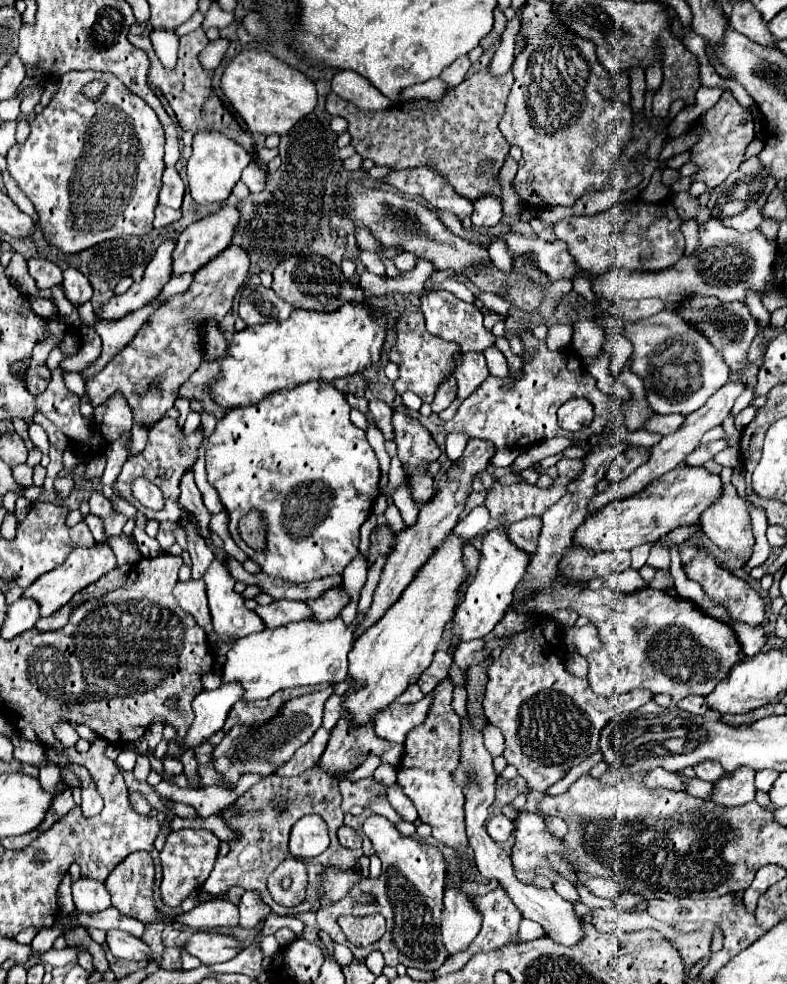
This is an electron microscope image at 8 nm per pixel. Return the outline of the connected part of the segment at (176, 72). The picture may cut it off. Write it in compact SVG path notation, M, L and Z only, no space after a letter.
M137 23L139 27L139 47L149 55L149 61L151 61L151 67L149 67L149 81L161 89L161 93L167 97L169 105L173 107L177 119L179 119L179 125L183 131L191 131L191 133L197 133L197 131L219 131L223 133L225 137L241 143L243 147L247 147L247 151L253 151L253 141L251 137L239 127L239 123L233 119L233 115L229 113L229 109L223 107L223 103L219 101L219 97L213 93L211 89L211 71L205 71L201 65L199 65L199 51L209 43L207 37L205 37L205 31L203 29L197 29L185 37L179 39L179 63L173 71L167 71L163 69L163 65L159 63L153 47L151 47L151 41L149 41L149 31L151 31L151 25L149 23Z

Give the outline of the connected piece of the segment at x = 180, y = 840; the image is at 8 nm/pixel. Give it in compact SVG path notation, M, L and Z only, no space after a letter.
M179 829L167 837L167 843L161 851L161 865L163 865L163 883L161 895L169 907L181 905L181 901L195 889L203 887L211 867L217 859L219 839L209 831L195 831L195 829Z

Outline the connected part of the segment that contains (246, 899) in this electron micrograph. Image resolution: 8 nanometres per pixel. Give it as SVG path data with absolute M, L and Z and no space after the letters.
M245 891L239 903L239 925L249 929L255 927L259 921L267 919L271 913L271 907L263 901L259 891Z

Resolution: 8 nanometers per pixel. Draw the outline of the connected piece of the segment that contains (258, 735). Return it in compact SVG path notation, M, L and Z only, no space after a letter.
M327 687L317 693L293 697L283 703L279 713L271 721L257 725L257 727L235 725L229 733L225 733L221 743L215 745L211 753L215 771L219 771L219 775L223 777L223 783L227 783L225 789L235 789L241 775L245 773L259 771L259 775L269 775L277 771L281 765L285 765L293 757L293 753L301 745L305 745L315 735L315 731L321 727L323 703L327 701L331 693L333 693L331 687Z

